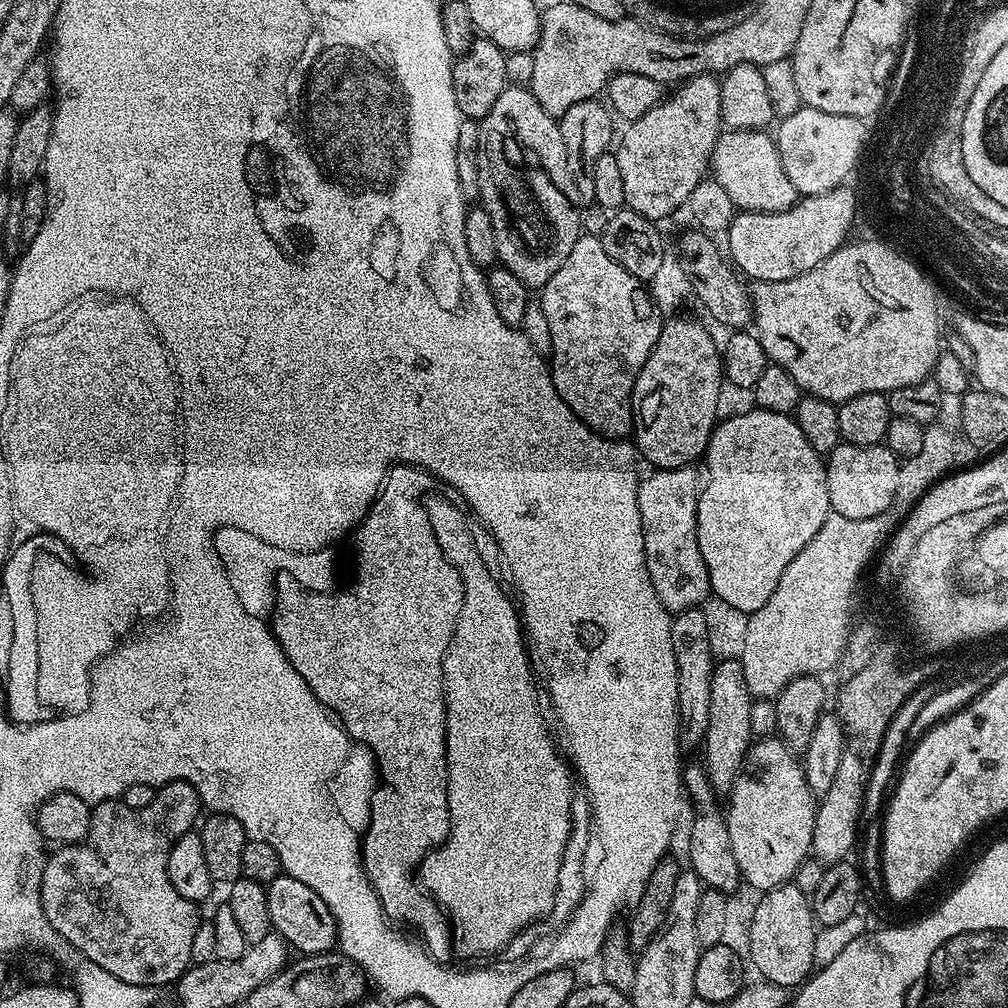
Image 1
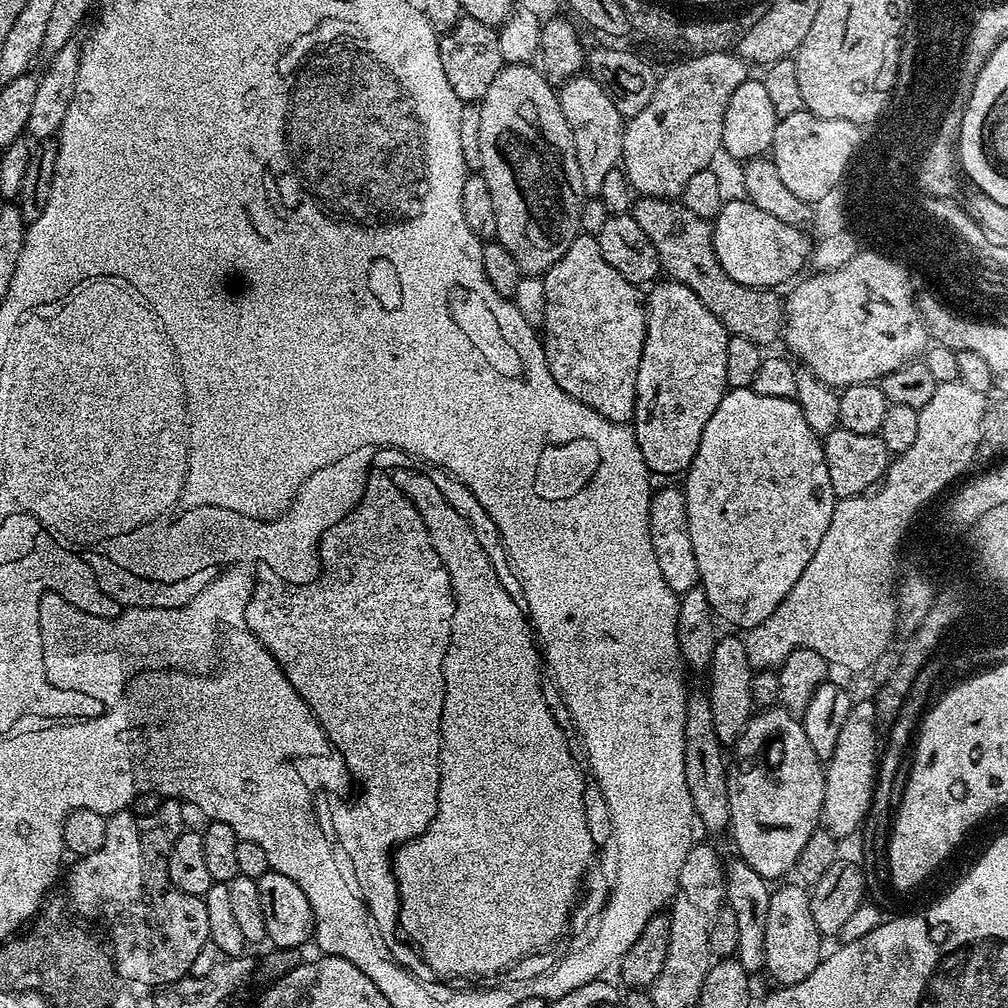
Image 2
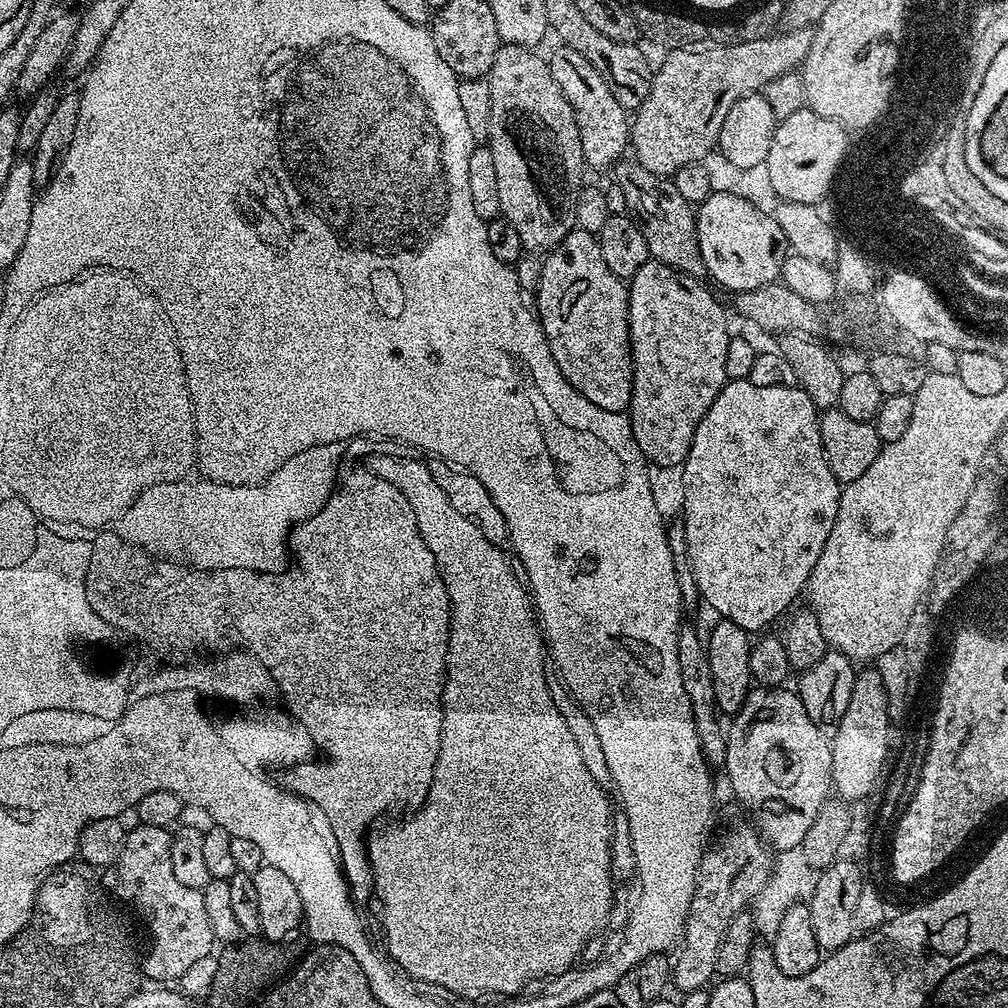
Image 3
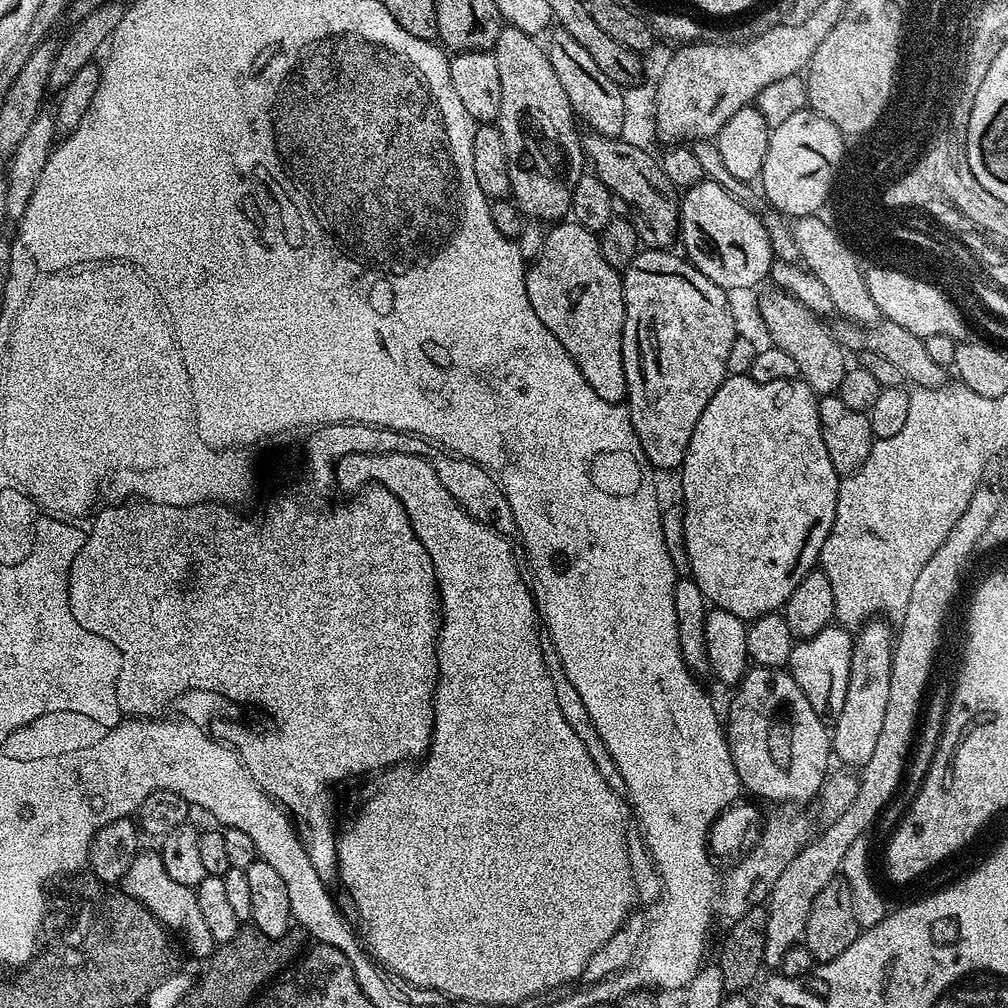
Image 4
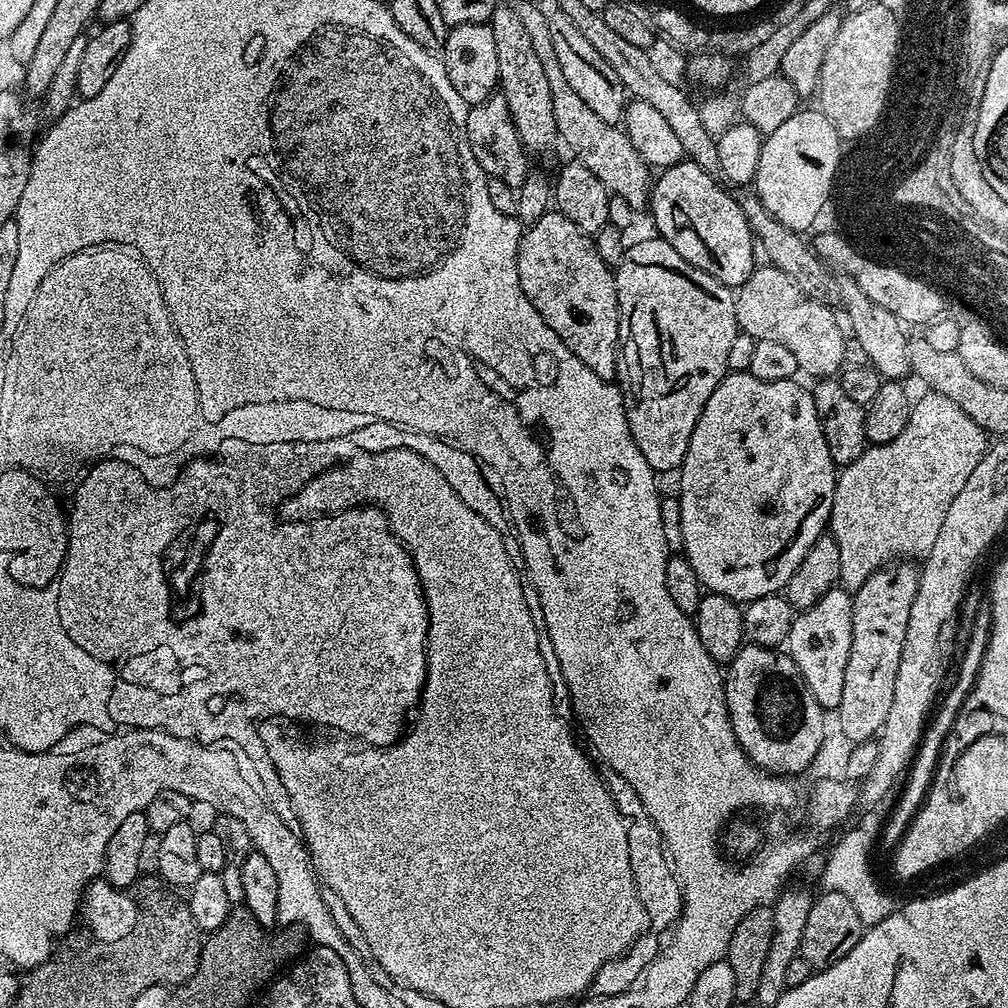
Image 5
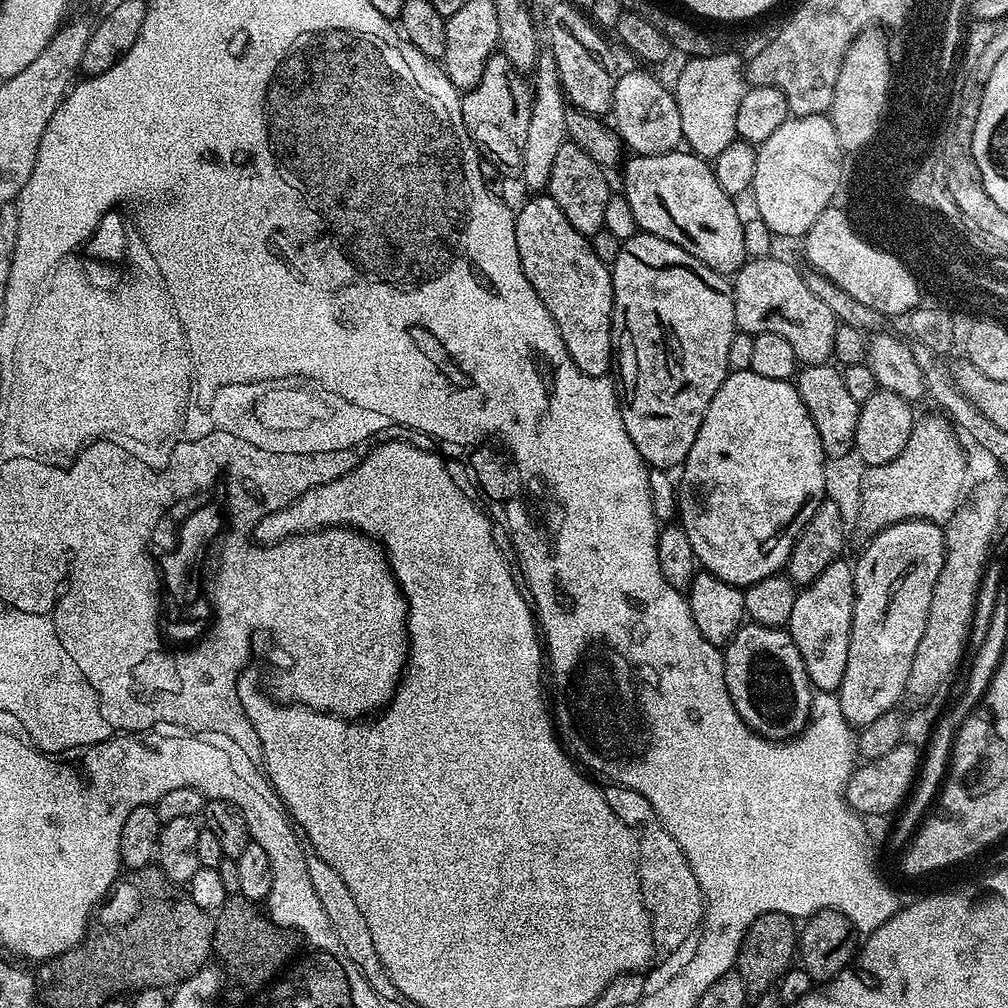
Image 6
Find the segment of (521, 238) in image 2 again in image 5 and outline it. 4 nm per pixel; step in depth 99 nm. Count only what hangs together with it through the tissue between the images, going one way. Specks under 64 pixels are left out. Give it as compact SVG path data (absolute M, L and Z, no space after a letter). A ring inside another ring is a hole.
M497 6L490 21L494 30L494 46L498 49L499 91L506 98L518 138L529 153L540 152L557 139L554 105L545 71L534 54L533 43L512 6Z

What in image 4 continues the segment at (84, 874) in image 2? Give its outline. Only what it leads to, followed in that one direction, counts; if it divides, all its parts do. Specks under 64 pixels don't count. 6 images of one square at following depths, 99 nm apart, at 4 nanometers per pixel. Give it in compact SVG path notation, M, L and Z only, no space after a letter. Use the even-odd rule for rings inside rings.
M142 850L138 853L134 862L130 862L130 870L126 870L126 874L120 879L119 887L125 896L145 904L169 933L176 935L177 932L194 955L208 958L216 951L218 945L214 938L210 938L210 929L206 927L206 922L202 918L202 909L198 906L195 888L187 888L182 886L182 882L174 882L174 878L170 878L166 866L162 866L159 851Z

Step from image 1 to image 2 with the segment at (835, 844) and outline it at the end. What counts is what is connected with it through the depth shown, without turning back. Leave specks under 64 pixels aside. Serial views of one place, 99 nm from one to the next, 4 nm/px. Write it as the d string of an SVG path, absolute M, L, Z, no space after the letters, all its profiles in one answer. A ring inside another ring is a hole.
M857 699L852 705L834 754L826 761L824 770L824 805L820 811L823 827L834 837L854 837L868 816L872 795L876 789L878 769L878 744L876 748L876 705L871 699Z

